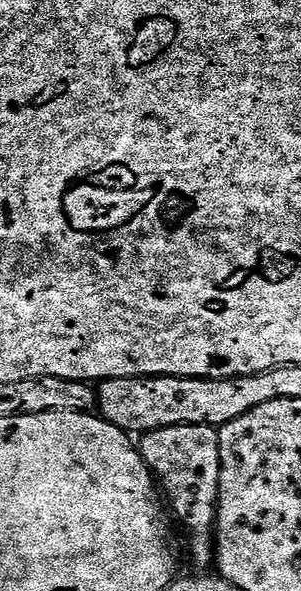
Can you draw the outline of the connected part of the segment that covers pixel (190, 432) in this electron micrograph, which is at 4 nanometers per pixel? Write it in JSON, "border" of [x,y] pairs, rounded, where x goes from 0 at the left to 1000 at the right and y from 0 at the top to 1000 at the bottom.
{"border":[[[704,719],[545,723],[482,734],[468,741],[465,758],[472,773],[492,783],[522,819],[545,829],[561,866],[568,870],[578,866],[595,885],[631,900],[635,946],[671,961],[661,964],[694,964],[684,961],[711,956],[704,897],[724,878],[731,824],[724,726]]]}

